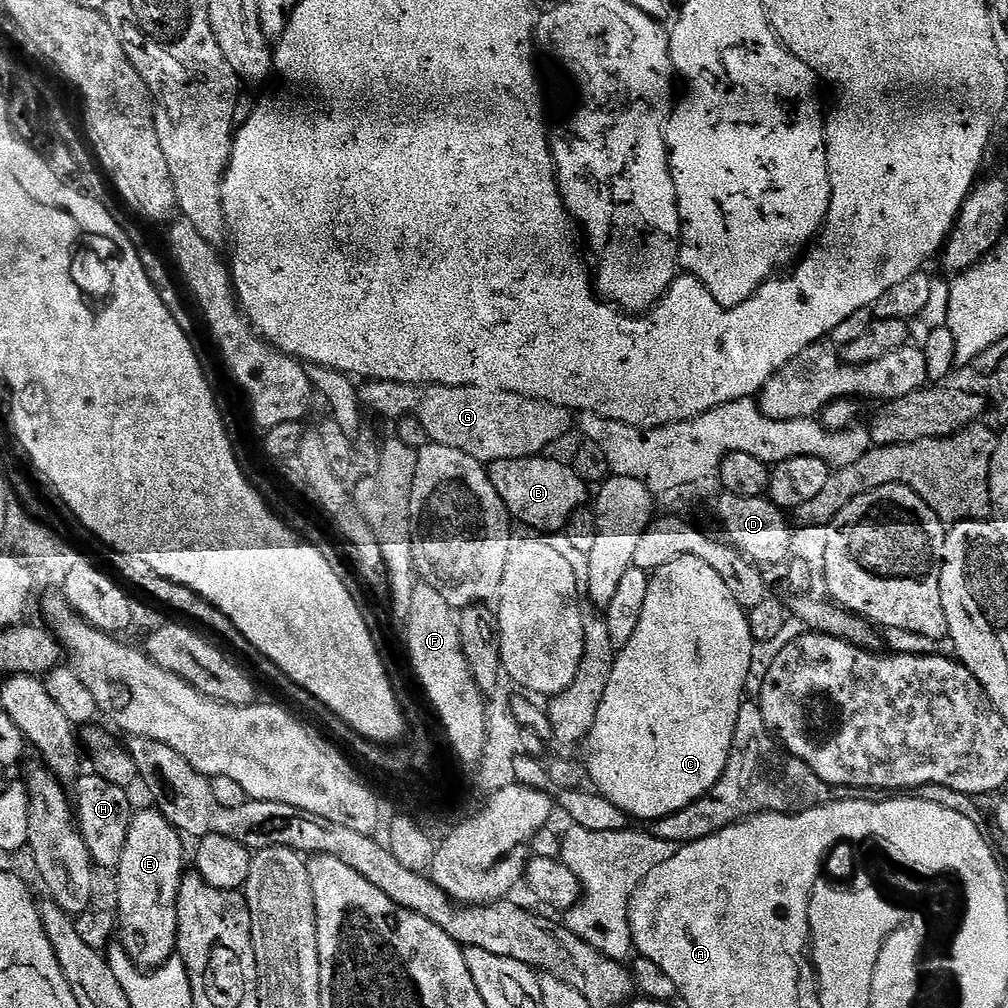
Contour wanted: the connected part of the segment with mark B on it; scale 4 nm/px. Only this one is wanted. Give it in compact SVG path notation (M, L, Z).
M542 455L521 460L494 460L487 465L488 477L502 498L504 509L513 521L521 520L528 530L556 528L565 525L572 513L581 507L586 484L567 464L545 460Z

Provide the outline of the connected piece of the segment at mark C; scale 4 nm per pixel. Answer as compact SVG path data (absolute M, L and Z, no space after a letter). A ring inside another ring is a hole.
M674 556L670 562L666 562L651 573L646 590L646 606L642 606L642 614L638 618L638 626L630 642L626 642L626 646L615 653L615 660L612 663L611 672L607 674L596 717L586 737L586 745L588 744L587 779L589 781L592 779L596 783L595 791L599 795L614 802L614 806L622 809L629 818L636 819L637 816L640 820L655 822L661 820L663 816L674 814L693 804L698 797L707 796L708 791L716 785L718 778L723 774L728 756L732 752L732 739L738 710L746 696L744 684L747 681L754 643L748 625L748 615L745 609L738 606L738 602L734 602L734 598L726 590L726 582L722 582L722 577L711 566L706 566L702 558Z

